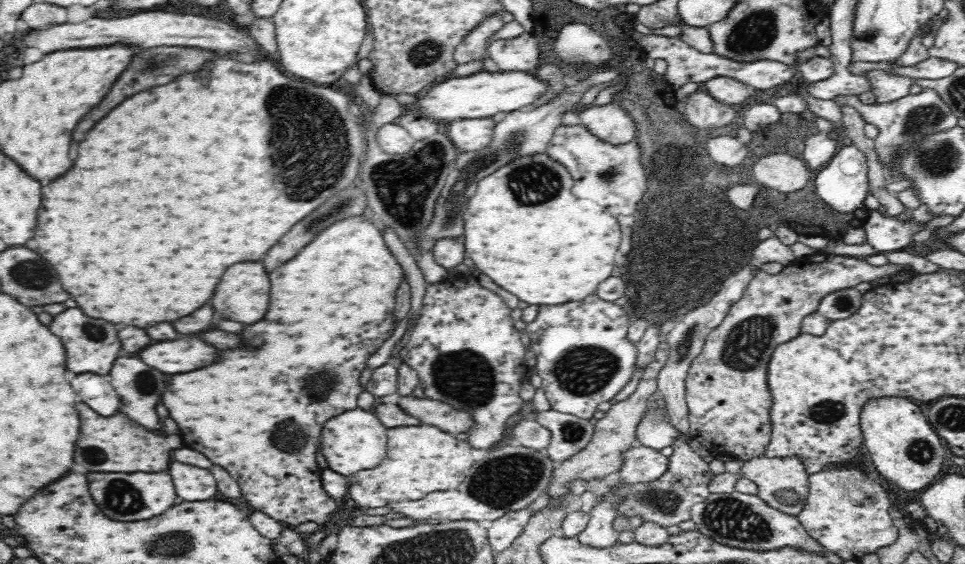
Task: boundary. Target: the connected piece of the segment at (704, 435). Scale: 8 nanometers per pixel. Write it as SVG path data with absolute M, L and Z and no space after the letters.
M824 254L796 259L777 274L766 273L761 268L755 269L754 278L750 280L744 295L730 307L724 320L710 331L702 353L694 360L688 371L685 399L690 421L689 436L709 448L714 456L727 455L746 462L755 456L764 455L772 432L770 411L773 396L768 386L767 372L774 349L801 333L800 328L805 316L816 312L825 297L846 288L853 288L862 282L870 283L882 276L900 274L901 269L911 270L909 267L891 263L878 268L870 266L863 258Z

